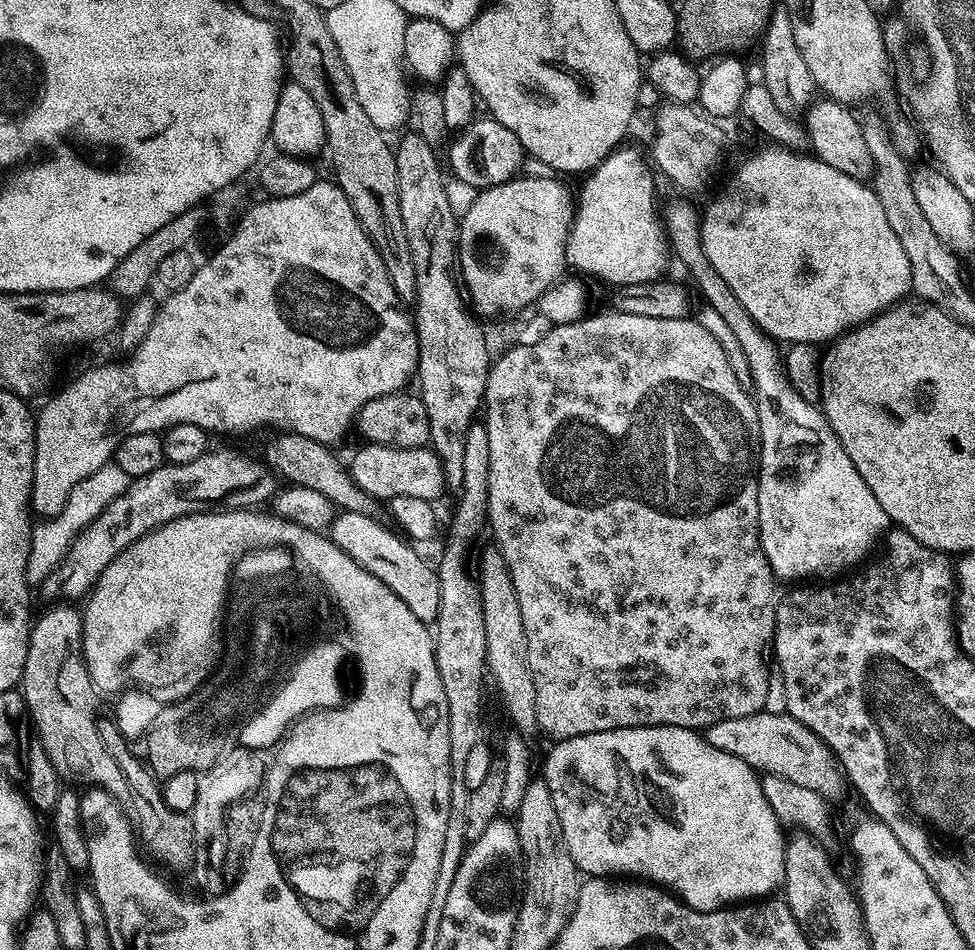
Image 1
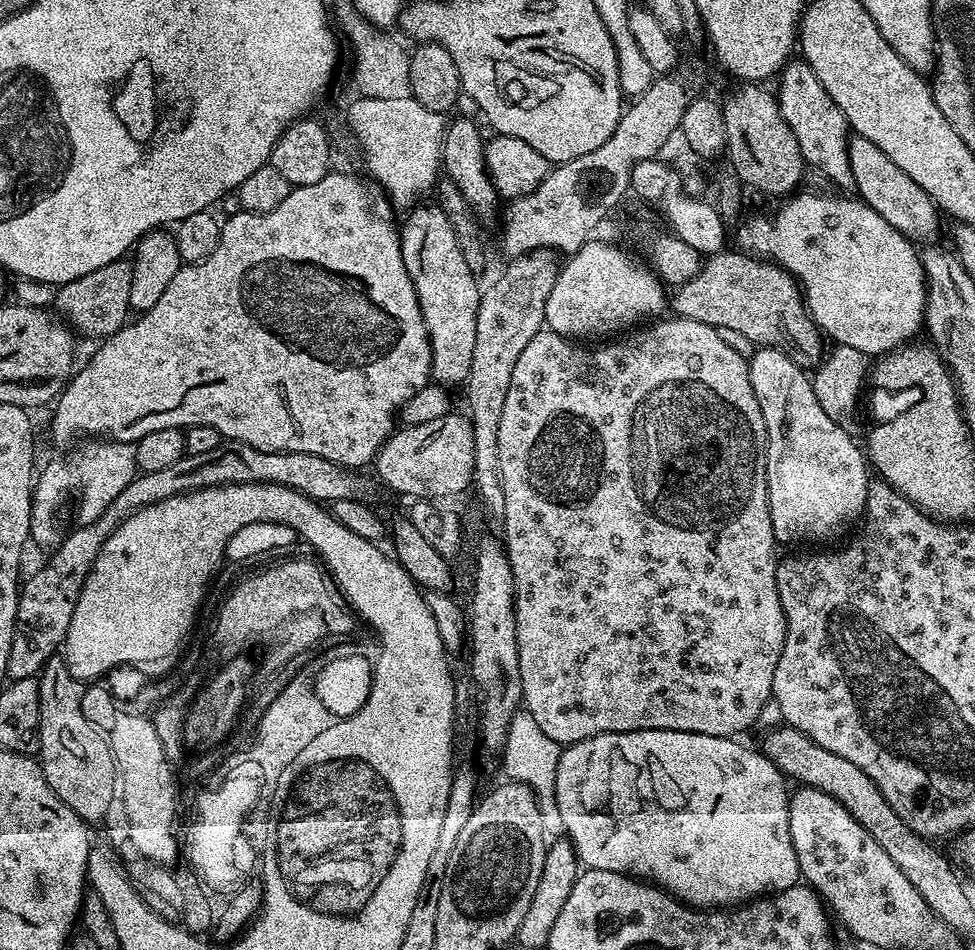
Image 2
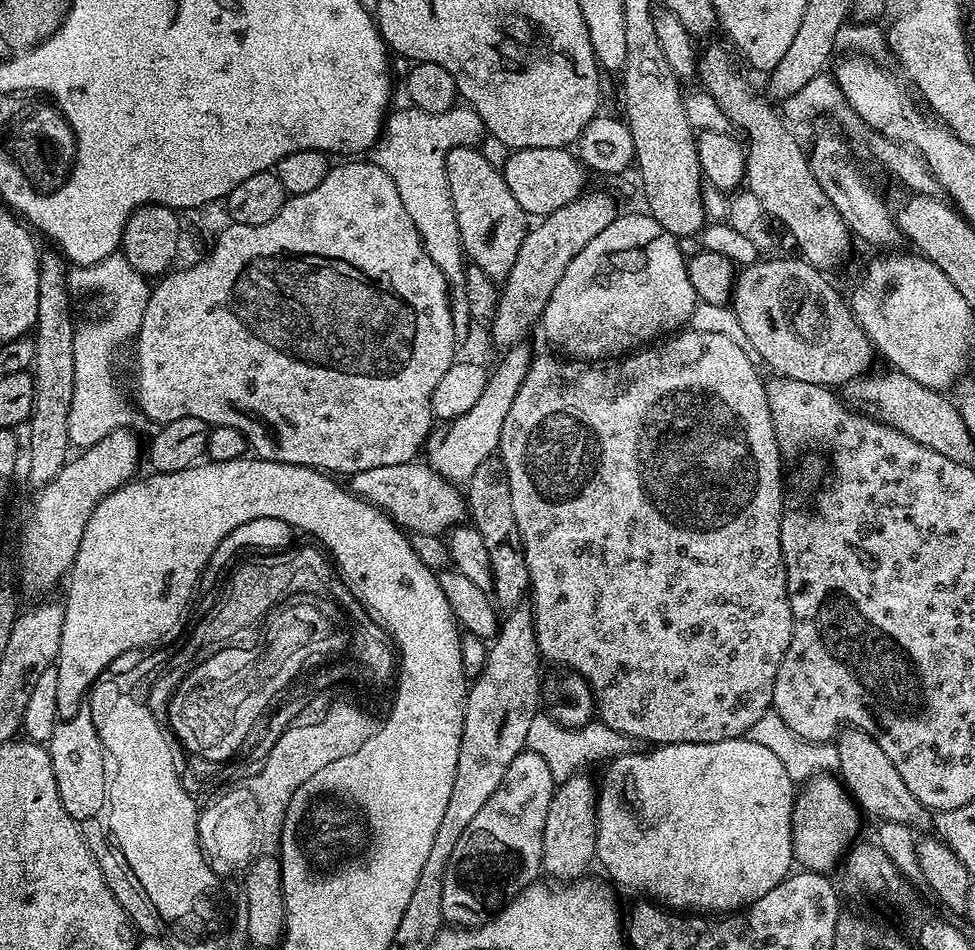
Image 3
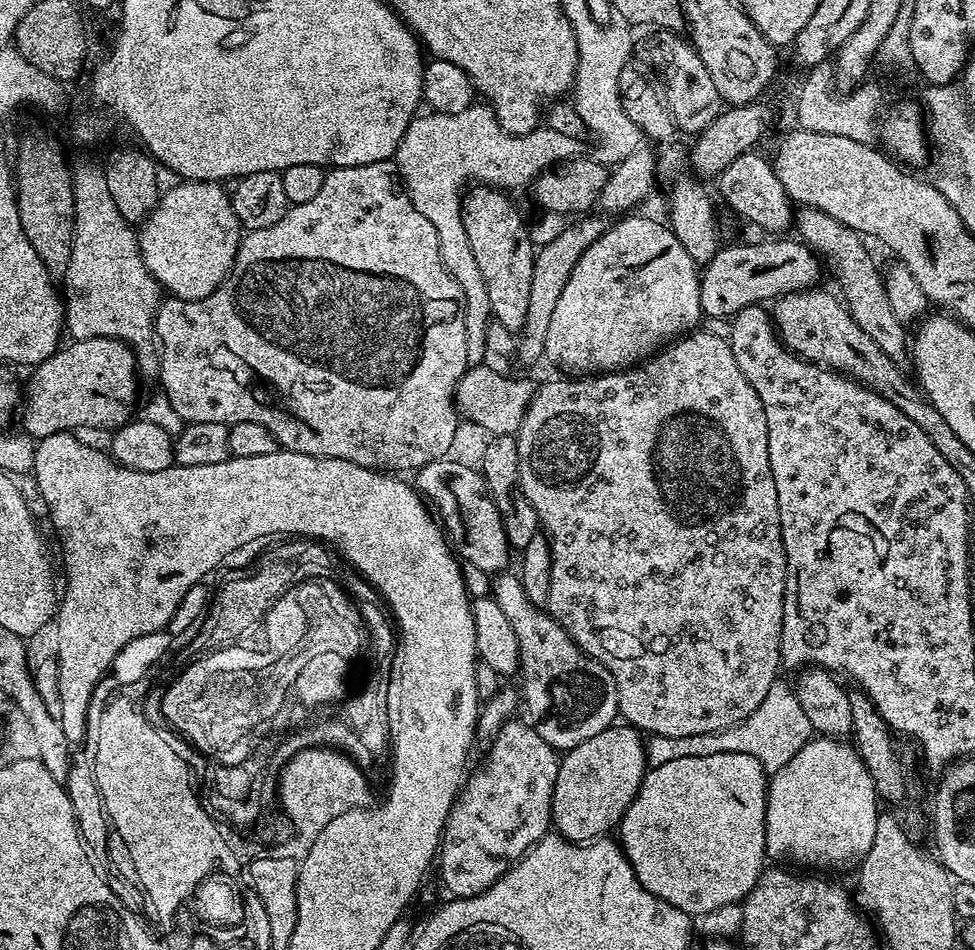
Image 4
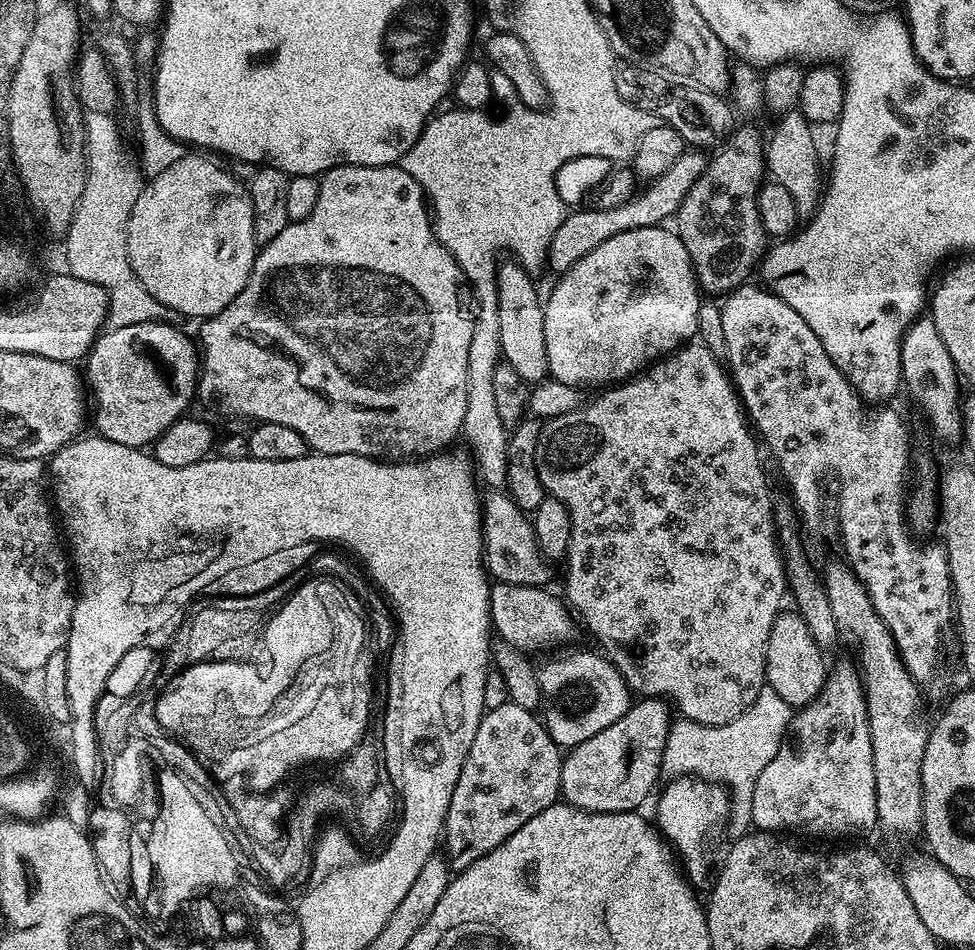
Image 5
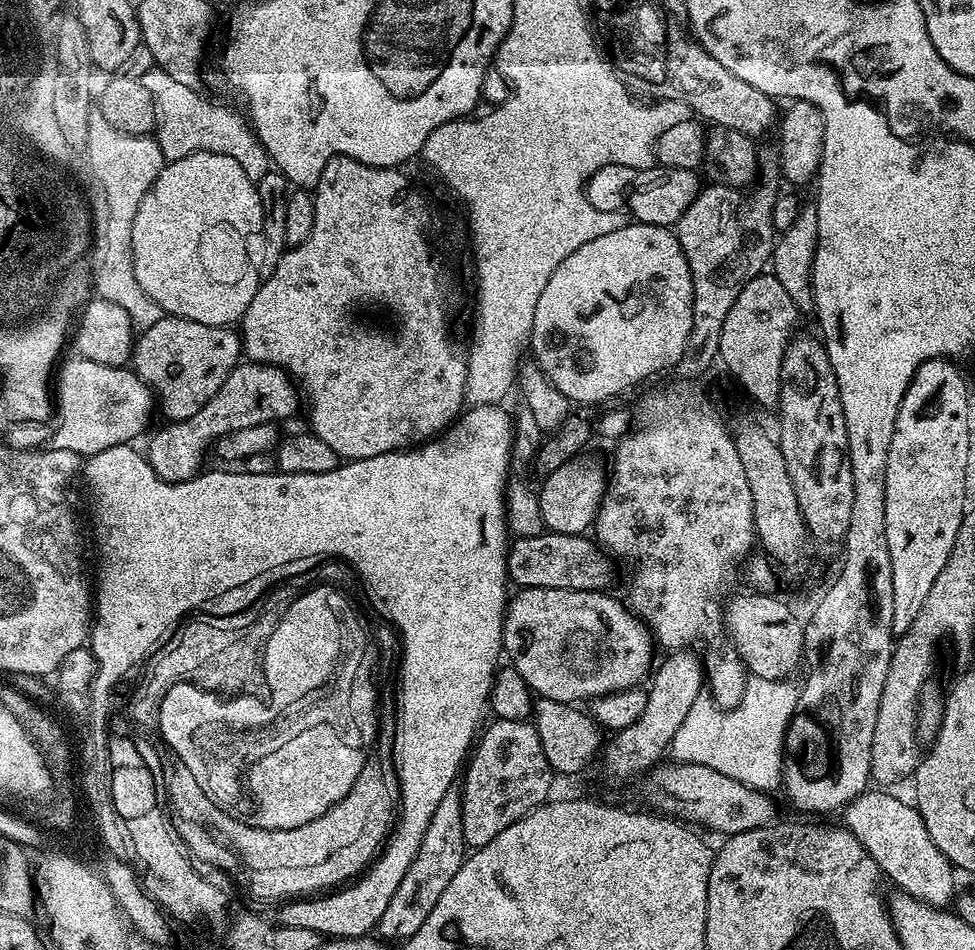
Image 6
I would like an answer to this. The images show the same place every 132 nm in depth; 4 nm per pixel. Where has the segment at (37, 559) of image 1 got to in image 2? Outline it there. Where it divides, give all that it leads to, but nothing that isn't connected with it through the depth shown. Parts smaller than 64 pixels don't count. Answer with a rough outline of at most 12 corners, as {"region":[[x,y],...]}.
{"region":[[85,443],[35,477],[30,540],[57,543],[56,515],[77,492],[94,522],[138,475],[131,443]]}

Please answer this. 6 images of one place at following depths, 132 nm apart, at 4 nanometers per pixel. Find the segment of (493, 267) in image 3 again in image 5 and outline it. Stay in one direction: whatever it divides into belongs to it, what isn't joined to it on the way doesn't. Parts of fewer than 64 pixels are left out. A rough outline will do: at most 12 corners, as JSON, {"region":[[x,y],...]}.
{"region":[[496,269],[503,363],[549,379],[546,322],[533,273]]}

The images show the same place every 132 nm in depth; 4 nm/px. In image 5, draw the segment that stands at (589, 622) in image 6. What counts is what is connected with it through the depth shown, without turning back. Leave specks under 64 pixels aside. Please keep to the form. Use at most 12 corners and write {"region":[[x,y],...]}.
{"region":[[495,581],[493,631],[533,654],[568,641],[575,619],[543,587]]}

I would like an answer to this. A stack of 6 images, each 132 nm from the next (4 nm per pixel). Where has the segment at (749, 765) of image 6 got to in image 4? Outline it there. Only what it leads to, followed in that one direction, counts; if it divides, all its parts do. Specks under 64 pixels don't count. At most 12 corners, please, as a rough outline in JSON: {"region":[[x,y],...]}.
{"region":[[783,679],[721,732],[649,735],[646,760],[750,754],[782,770],[814,733]]}

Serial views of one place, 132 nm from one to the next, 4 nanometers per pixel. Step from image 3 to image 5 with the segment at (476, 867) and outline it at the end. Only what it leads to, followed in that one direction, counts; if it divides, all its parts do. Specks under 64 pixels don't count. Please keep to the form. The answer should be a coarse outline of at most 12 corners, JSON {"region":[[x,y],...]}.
{"region":[[487,709],[442,852],[453,873],[561,799],[536,712]]}

